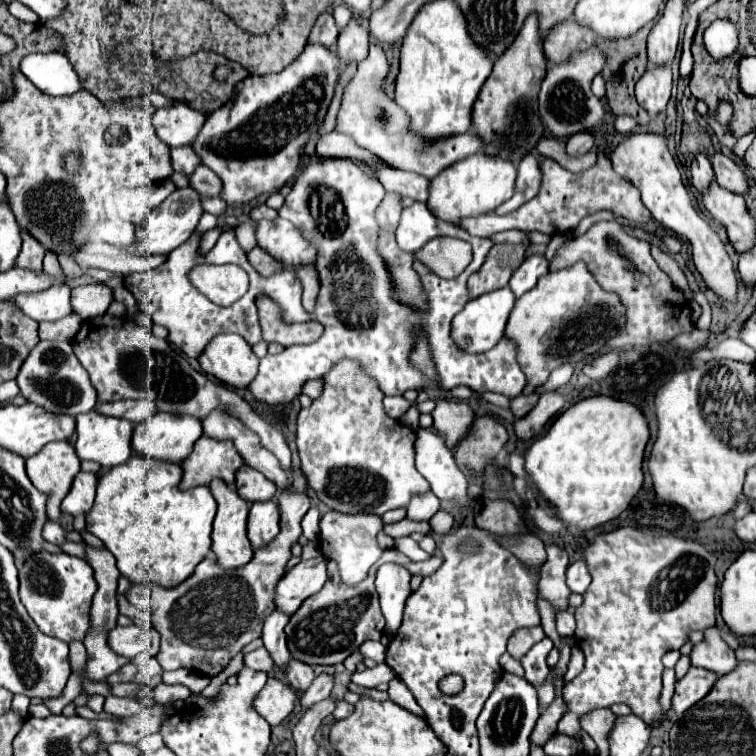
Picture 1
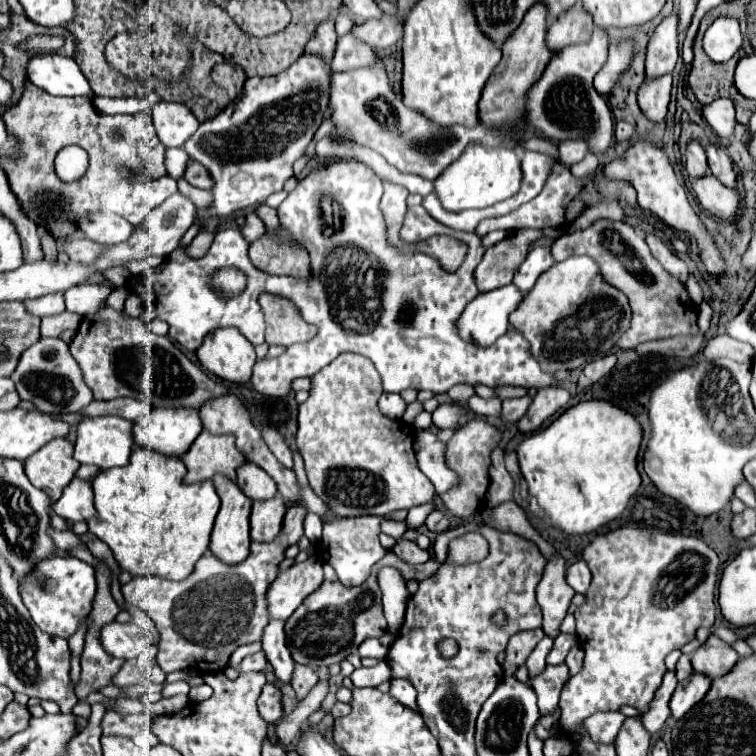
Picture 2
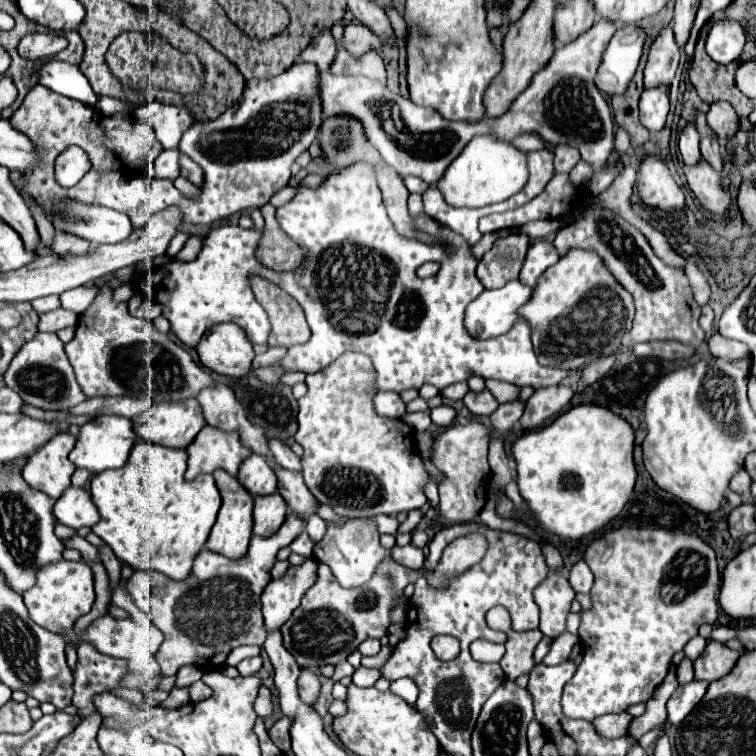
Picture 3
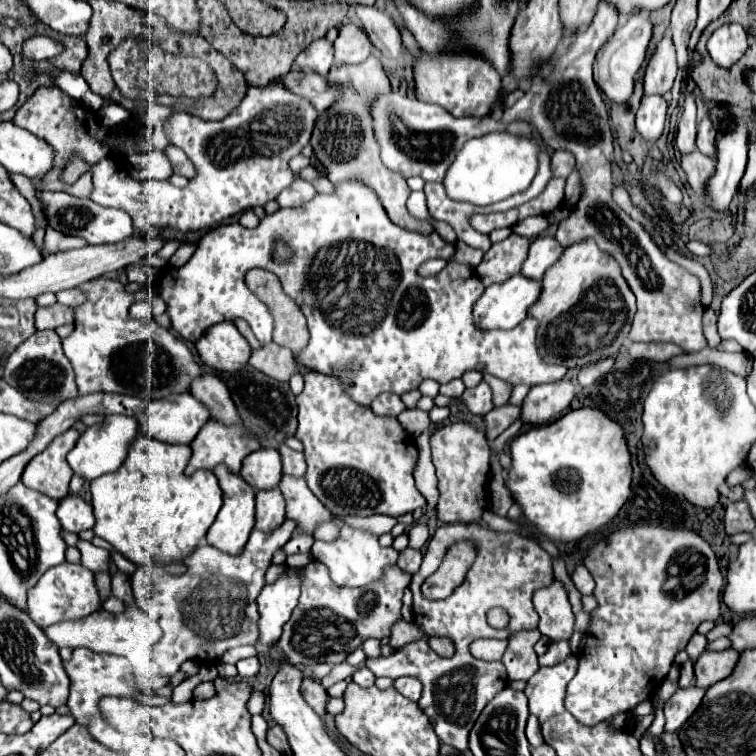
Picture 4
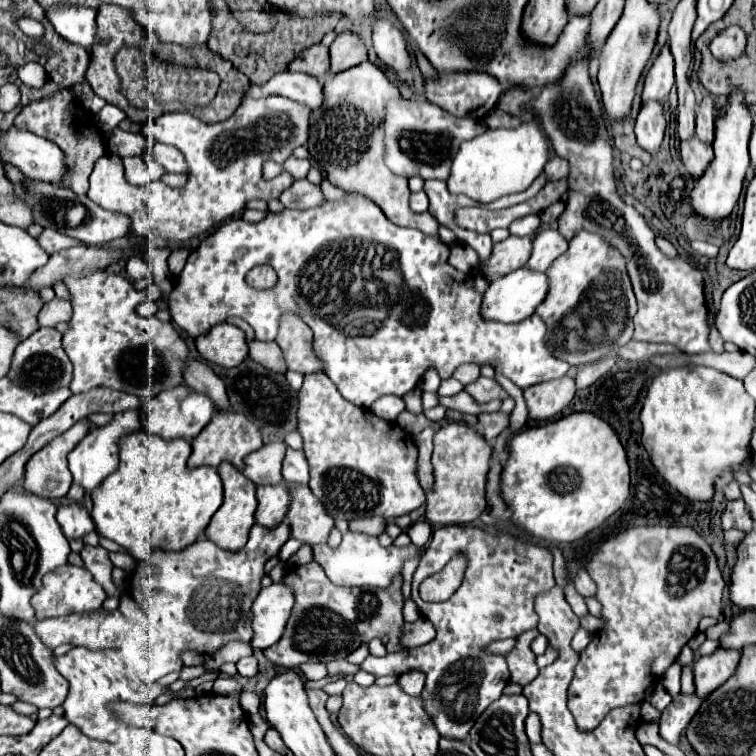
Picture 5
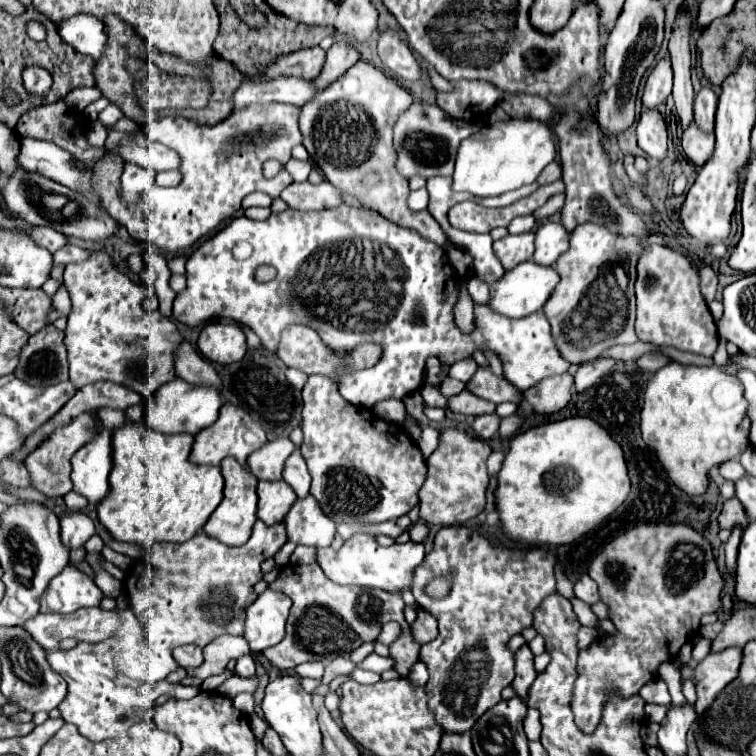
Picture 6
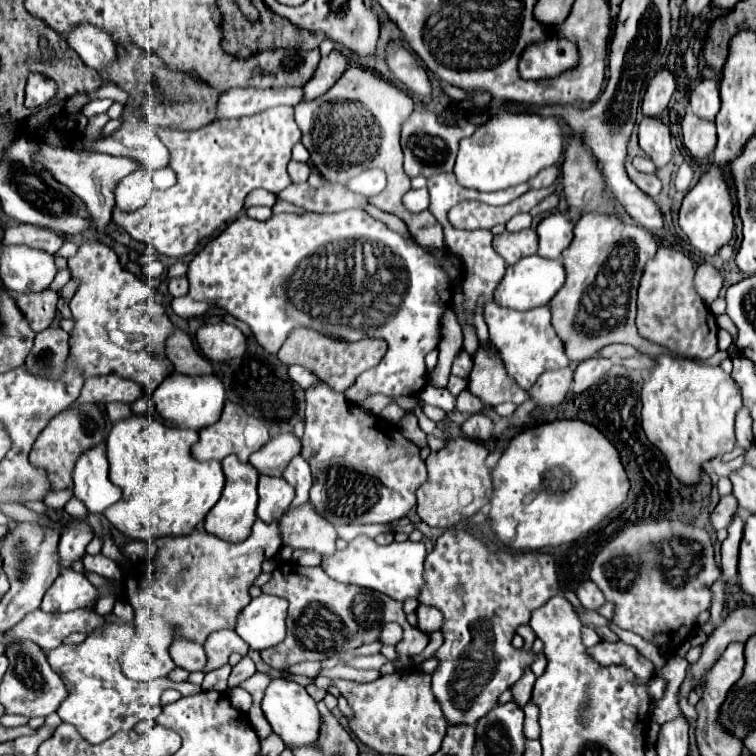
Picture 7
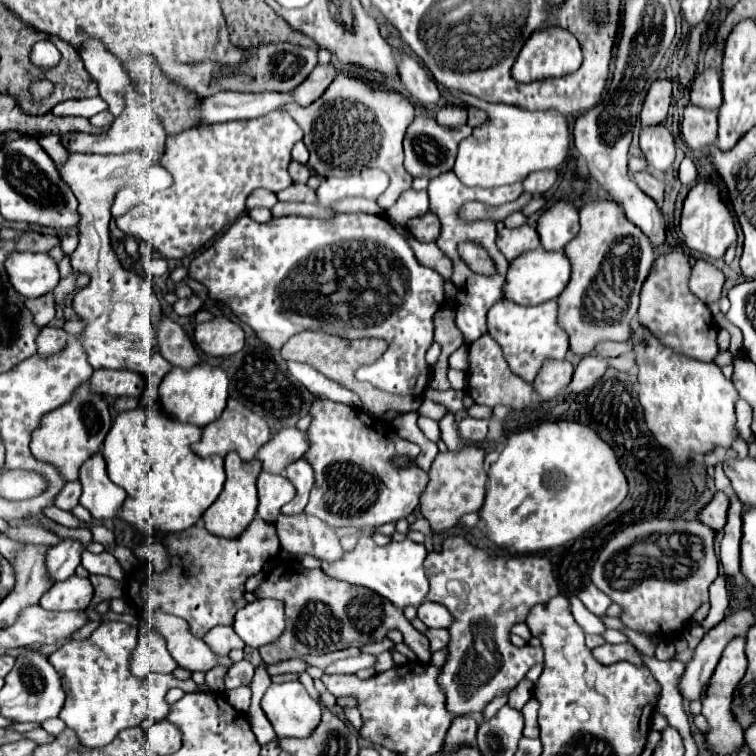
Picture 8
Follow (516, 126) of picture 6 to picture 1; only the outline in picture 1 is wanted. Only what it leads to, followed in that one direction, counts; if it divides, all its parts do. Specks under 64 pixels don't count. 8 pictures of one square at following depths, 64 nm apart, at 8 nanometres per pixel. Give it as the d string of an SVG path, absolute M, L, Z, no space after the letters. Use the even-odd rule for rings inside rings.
M476 152L440 172L430 180L428 208L442 220L452 222L466 216L480 216L492 212L496 206L512 198L516 186L516 164L512 160Z

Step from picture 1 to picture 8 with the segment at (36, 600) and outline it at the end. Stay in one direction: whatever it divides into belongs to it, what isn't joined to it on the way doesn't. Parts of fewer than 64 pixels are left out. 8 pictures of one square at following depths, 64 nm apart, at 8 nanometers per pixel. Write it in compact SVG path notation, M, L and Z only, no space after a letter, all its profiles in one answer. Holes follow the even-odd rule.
M70 576L68 580L54 584L40 600L46 610L86 610L94 598L94 590L88 578Z

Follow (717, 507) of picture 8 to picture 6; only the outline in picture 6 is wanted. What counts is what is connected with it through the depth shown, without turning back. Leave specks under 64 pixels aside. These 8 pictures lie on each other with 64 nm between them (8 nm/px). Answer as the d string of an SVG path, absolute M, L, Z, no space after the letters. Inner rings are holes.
M730 498L724 502L722 512L718 516L718 524L720 524L720 528L734 528L734 524L740 524L742 528L746 528L748 518L746 518L744 508L738 498Z

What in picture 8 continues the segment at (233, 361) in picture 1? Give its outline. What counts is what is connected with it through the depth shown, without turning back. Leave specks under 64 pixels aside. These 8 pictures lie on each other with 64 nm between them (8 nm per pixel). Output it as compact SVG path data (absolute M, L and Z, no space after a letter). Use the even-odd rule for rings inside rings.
M216 316L194 328L194 340L208 356L232 356L244 348L244 330L230 318Z

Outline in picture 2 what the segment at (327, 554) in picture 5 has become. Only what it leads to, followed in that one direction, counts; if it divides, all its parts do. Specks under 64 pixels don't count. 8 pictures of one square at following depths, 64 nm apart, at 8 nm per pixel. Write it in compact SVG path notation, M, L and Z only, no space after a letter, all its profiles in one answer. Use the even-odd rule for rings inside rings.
M374 515L356 516L356 518L330 518L324 522L324 534L318 544L318 556L322 562L330 564L338 580L344 586L360 586L370 576L372 566L386 554L380 546L378 534L381 533L382 517Z

